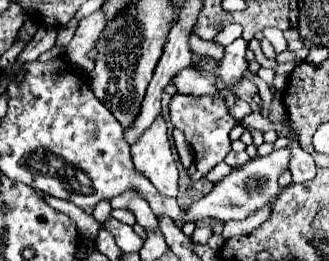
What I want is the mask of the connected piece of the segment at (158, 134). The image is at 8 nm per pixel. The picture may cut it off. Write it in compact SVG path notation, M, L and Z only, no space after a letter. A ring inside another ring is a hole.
M157 117L153 125L131 147L133 165L147 177L155 189L167 197L177 197L179 171L169 147L167 125Z

